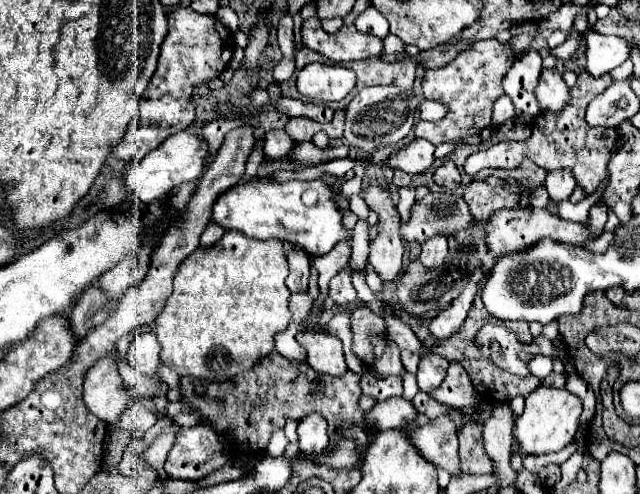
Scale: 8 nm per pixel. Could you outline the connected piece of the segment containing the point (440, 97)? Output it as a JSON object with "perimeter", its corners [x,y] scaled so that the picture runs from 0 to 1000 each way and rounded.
{"perimeter":[[[758,79],[758,83],[742,83],[736,95],[723,99],[702,132],[689,140],[667,140],[661,156],[661,188],[667,200],[695,209],[702,217],[702,229],[680,249],[655,245],[648,253],[648,273],[673,285],[677,294],[748,273],[752,261],[767,253],[770,209],[789,188],[783,164],[802,123],[805,111],[795,87],[783,87],[777,79]]]}

